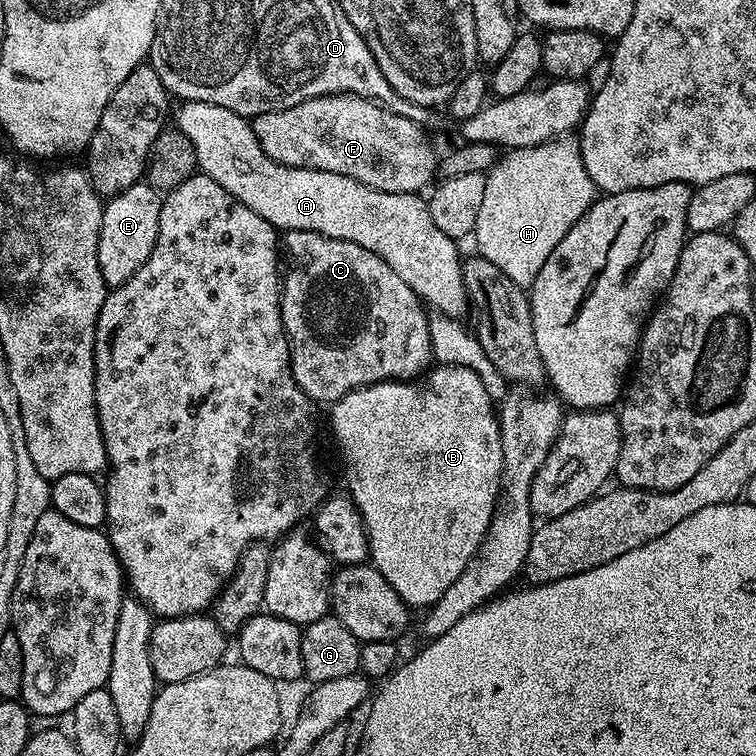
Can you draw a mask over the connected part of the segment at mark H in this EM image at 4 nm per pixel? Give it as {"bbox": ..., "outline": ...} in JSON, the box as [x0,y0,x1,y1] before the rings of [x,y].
{"bbox":[474,135,597,290],"outline":[[[571,135],[534,147],[507,149],[501,156],[486,172],[486,194],[482,194],[474,241],[479,255],[494,262],[510,282],[528,290],[538,270],[546,266],[546,258],[554,254],[554,246],[588,212],[597,186],[586,174],[579,139]]]}

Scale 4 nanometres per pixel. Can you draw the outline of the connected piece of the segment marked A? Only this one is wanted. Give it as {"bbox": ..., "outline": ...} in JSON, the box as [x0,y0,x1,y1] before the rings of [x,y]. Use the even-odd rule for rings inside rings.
{"bbox":[174,101,470,318],"outline":[[[185,101],[179,106],[174,112],[175,127],[190,140],[197,169],[218,182],[218,186],[238,202],[250,206],[254,214],[266,218],[273,228],[321,232],[377,252],[429,309],[457,318],[469,315],[470,305],[462,278],[464,266],[462,255],[456,249],[459,248],[457,241],[438,230],[423,195],[383,192],[346,174],[279,164],[262,150],[251,123],[234,114],[234,110],[194,101]]]}

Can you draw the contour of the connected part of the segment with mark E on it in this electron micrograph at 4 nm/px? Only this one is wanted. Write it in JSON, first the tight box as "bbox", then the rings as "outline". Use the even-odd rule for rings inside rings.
{"bbox":[98,184,162,289],"outline":[[[132,184],[104,204],[102,226],[98,234],[98,266],[109,289],[124,284],[150,258],[158,238],[162,196],[151,184]]]}

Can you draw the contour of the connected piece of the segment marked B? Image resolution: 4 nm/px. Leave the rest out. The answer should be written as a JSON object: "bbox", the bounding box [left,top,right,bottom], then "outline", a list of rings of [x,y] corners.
{"bbox":[331,364,502,609],"outline":[[[442,364],[423,373],[422,378],[407,380],[384,380],[380,384],[368,384],[365,388],[356,388],[347,392],[341,400],[331,405],[332,436],[336,439],[336,448],[340,451],[340,460],[344,463],[344,480],[348,483],[347,495],[356,503],[356,508],[364,520],[364,529],[368,535],[368,554],[372,567],[377,568],[386,578],[386,582],[395,590],[405,604],[413,609],[427,609],[436,604],[450,586],[454,586],[454,578],[466,570],[466,562],[476,557],[484,535],[492,521],[496,509],[496,501],[500,494],[500,475],[502,466],[502,434],[498,419],[498,408],[492,395],[486,390],[482,378],[474,374],[474,370],[466,370],[462,366]]]}

